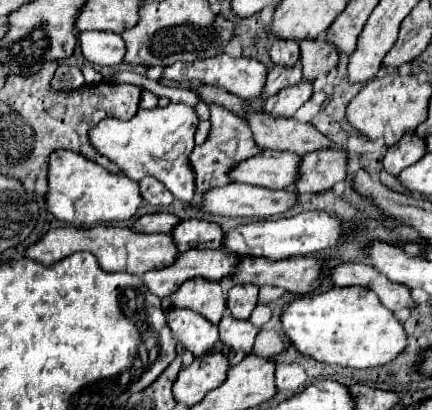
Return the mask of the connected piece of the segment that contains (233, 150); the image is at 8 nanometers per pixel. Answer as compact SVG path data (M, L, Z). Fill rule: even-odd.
M210 106L210 134L202 146L196 146L190 154L190 166L198 176L198 198L202 198L208 190L230 184L228 172L242 160L248 160L262 151L255 143L250 126L246 120L238 120L238 116L230 116L224 108Z

